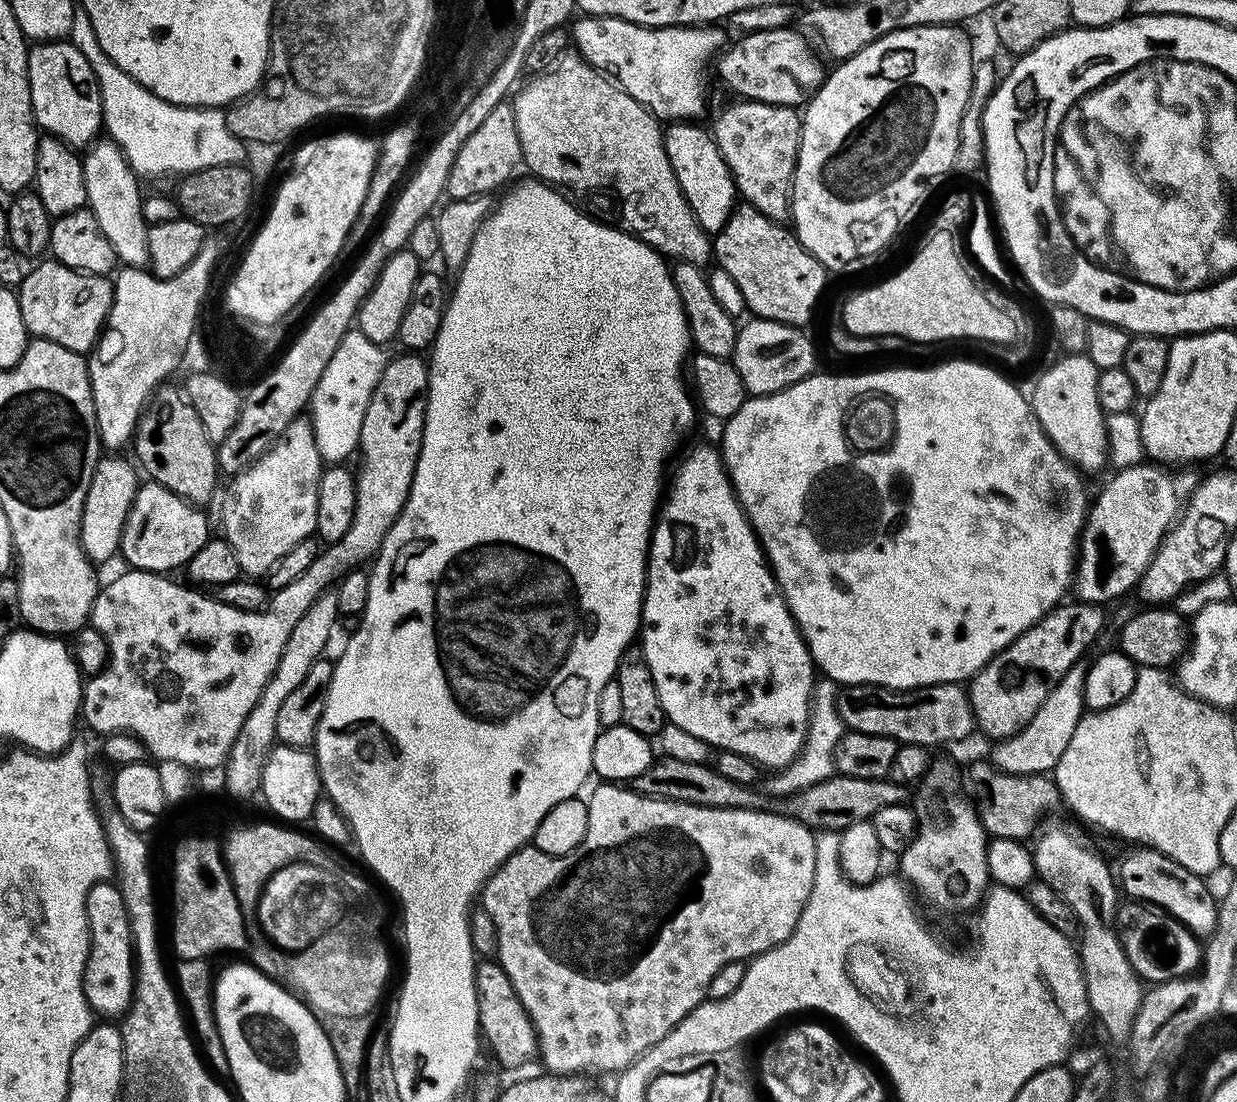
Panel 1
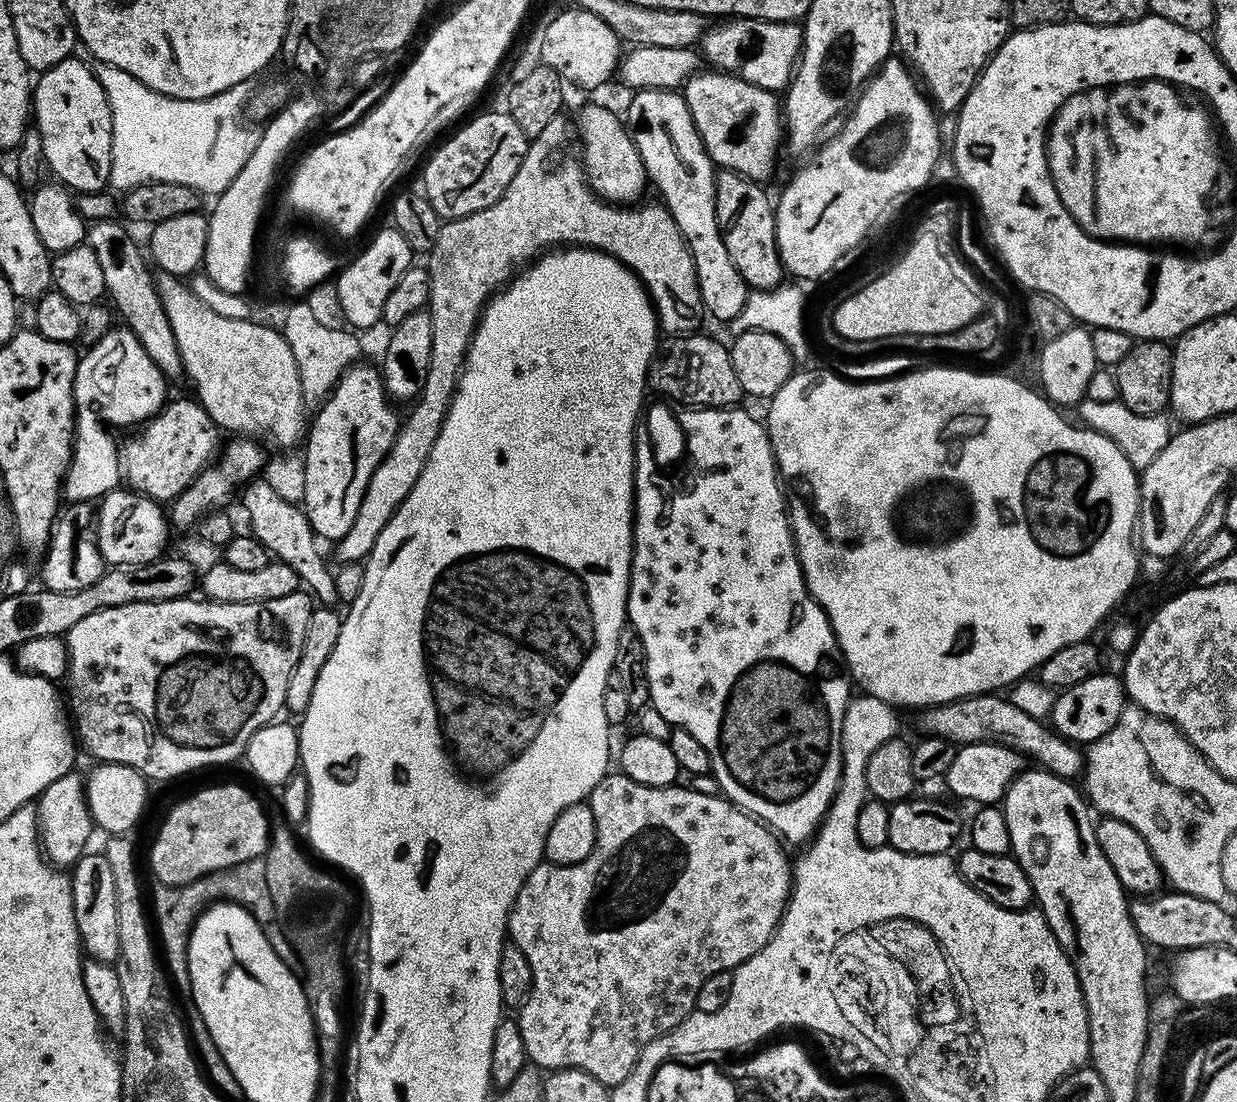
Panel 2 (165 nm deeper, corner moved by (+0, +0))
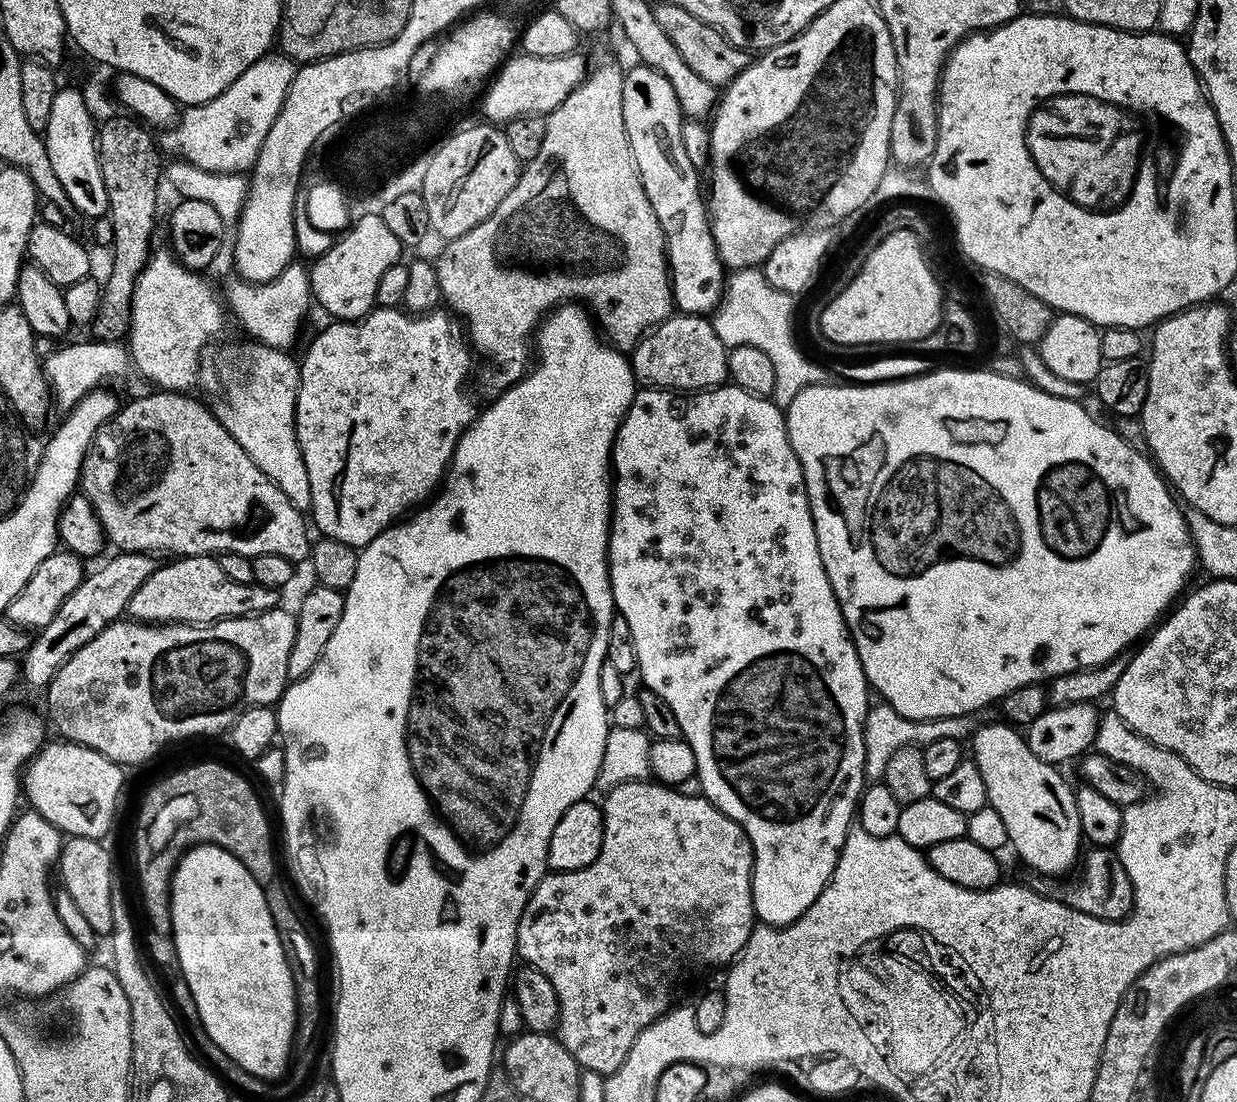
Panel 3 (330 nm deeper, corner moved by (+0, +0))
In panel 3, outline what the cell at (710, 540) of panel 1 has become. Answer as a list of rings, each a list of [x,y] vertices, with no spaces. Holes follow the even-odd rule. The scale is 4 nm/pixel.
[[[721,386],[691,394],[677,394],[672,390],[641,387],[633,398],[628,412],[624,415],[620,429],[616,431],[616,440],[612,443],[611,471],[614,475],[612,476],[612,522],[608,529],[608,577],[612,587],[612,602],[615,611],[622,618],[626,618],[626,622],[630,626],[630,634],[634,634],[638,676],[644,679],[642,681],[643,687],[648,688],[654,694],[658,694],[658,698],[663,698],[670,706],[670,710],[674,710],[674,718],[678,718],[680,735],[687,740],[689,746],[694,750],[699,791],[718,810],[722,810],[722,814],[729,816],[746,833],[752,844],[752,905],[756,911],[756,920],[759,923],[768,924],[772,928],[784,928],[786,925],[794,923],[798,918],[802,918],[802,914],[806,914],[806,910],[810,910],[810,906],[814,906],[818,894],[822,894],[824,887],[832,880],[834,866],[838,862],[840,851],[846,842],[846,834],[848,829],[853,827],[854,817],[857,815],[860,803],[860,794],[866,787],[864,779],[864,759],[866,758],[864,719],[870,707],[870,699],[868,700],[868,692],[870,696],[869,682],[864,677],[862,662],[858,658],[852,636],[849,634],[844,621],[844,615],[838,606],[834,590],[830,586],[830,578],[822,566],[822,558],[818,550],[818,534],[814,530],[814,518],[808,505],[802,466],[790,446],[785,413],[782,411],[781,405],[771,399],[755,396],[735,386]]]

